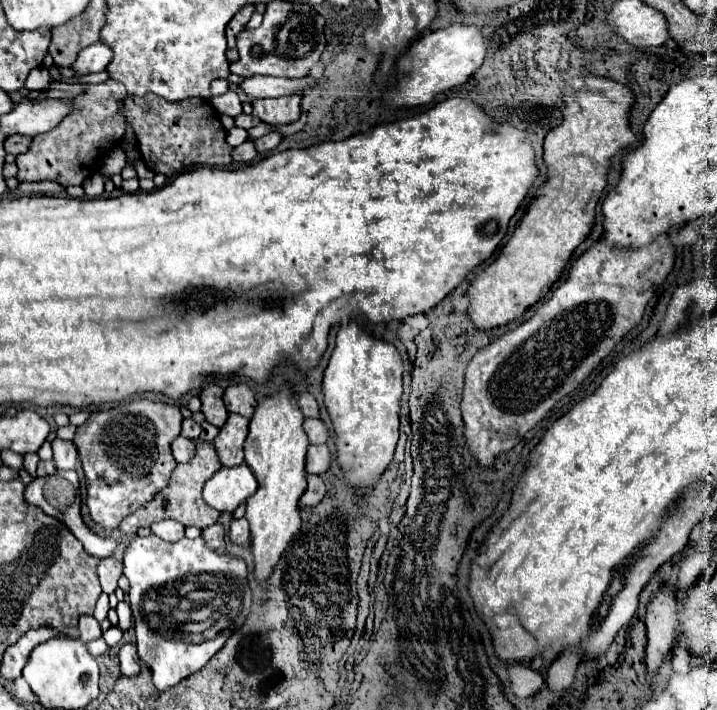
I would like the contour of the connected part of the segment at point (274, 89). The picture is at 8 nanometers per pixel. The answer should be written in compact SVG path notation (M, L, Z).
M248 77L240 83L240 89L252 99L264 97L284 97L290 93L302 93L312 87L312 77L308 79L274 79L274 77Z

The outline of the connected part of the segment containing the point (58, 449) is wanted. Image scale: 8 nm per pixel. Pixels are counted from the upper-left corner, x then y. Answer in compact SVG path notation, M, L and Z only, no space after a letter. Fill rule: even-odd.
M54 439L52 449L54 449L54 463L58 469L72 469L74 467L78 453L76 453L76 447L72 445L72 441Z

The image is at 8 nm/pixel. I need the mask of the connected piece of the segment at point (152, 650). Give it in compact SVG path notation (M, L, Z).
M156 535L136 537L124 551L124 575L130 581L130 607L138 641L138 657L152 669L152 681L160 691L200 671L224 647L228 637L244 625L252 611L246 561L242 557L216 553L206 545L202 535L196 539L184 537L174 543L168 543Z

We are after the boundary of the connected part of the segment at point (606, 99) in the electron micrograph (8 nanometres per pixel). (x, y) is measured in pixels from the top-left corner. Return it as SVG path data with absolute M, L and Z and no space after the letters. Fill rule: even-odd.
M588 73L564 79L562 95L562 123L550 129L544 139L548 183L540 189L496 261L478 273L466 291L470 297L466 313L478 329L502 327L514 321L560 279L572 251L588 237L594 225L596 205L606 189L612 157L636 143L630 129L634 93L628 85Z

